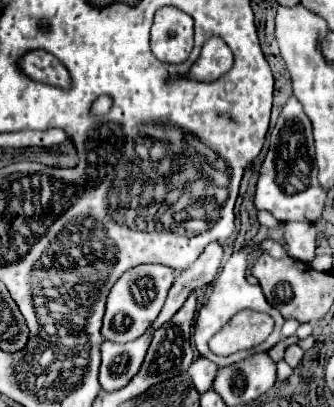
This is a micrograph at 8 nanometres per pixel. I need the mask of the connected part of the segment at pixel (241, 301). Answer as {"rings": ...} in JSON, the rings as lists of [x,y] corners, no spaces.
{"rings":[[[266,239],[256,246],[244,247],[244,249],[240,249],[238,253],[232,253],[232,257],[224,263],[220,275],[216,277],[216,281],[214,281],[214,289],[212,289],[212,293],[210,293],[206,305],[202,305],[202,309],[198,311],[196,325],[194,325],[194,343],[196,343],[196,349],[200,351],[200,355],[202,355],[202,357],[208,357],[208,359],[214,361],[216,365],[232,365],[232,363],[236,363],[236,361],[240,361],[240,359],[244,359],[244,357],[248,355],[248,351],[238,351],[238,353],[234,353],[234,355],[230,355],[230,357],[218,357],[218,355],[214,355],[214,353],[210,351],[210,347],[208,347],[210,337],[212,337],[216,331],[220,331],[220,327],[226,325],[228,319],[230,319],[234,313],[238,313],[240,309],[256,309],[256,311],[264,311],[264,313],[268,313],[268,315],[276,321],[276,327],[274,327],[272,335],[270,335],[264,343],[260,343],[260,345],[256,345],[254,349],[250,349],[250,353],[268,351],[270,347],[274,347],[274,345],[280,341],[280,329],[282,329],[284,317],[280,315],[280,311],[276,311],[276,309],[266,301],[266,297],[264,297],[264,293],[262,293],[262,289],[260,289],[258,285],[250,285],[250,283],[246,281],[248,255],[250,255],[252,251],[256,251],[256,248],[263,248],[266,253],[275,259],[281,259],[288,256],[286,248],[281,243],[272,239]]]}

